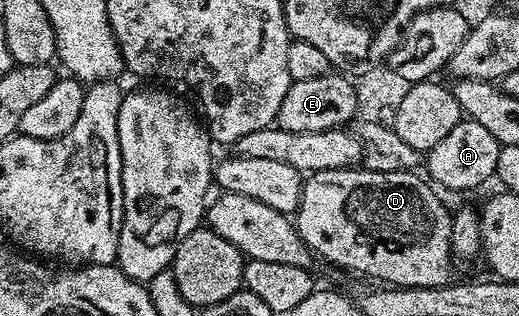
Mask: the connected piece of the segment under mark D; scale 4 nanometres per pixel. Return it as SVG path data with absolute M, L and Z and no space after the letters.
M363 167L311 174L294 214L298 235L319 260L377 277L377 282L392 287L447 285L453 280L452 213L440 202L441 194L416 176L412 171L379 173Z

